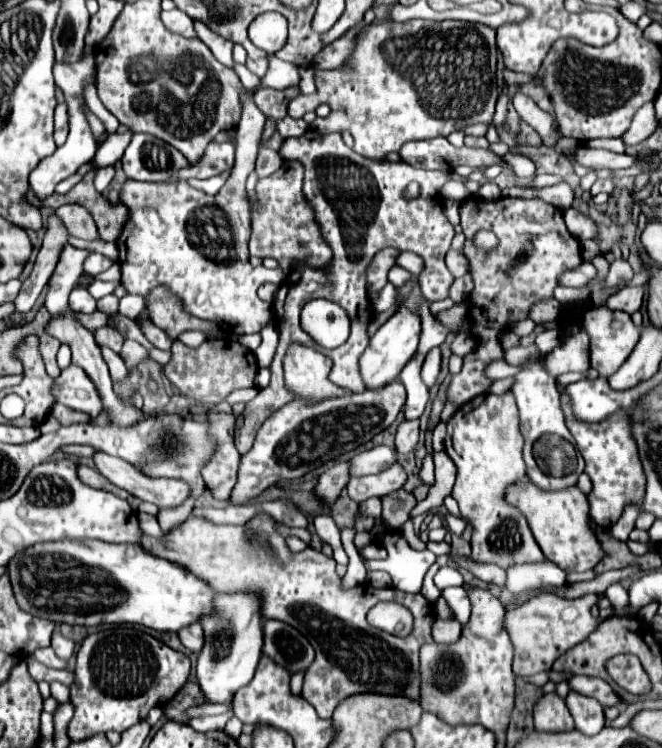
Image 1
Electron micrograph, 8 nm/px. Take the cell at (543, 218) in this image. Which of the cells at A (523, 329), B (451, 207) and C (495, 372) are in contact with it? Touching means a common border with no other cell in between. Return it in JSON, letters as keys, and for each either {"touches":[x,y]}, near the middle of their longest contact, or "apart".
{"A":{"touches":[515,319]},"B":{"touches":[459,213]},"C":{"touches":[486,366]}}

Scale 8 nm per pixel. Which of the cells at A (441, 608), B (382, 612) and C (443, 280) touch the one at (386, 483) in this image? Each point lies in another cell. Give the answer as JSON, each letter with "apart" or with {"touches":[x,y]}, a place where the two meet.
{"A":"apart","B":"apart","C":"apart"}

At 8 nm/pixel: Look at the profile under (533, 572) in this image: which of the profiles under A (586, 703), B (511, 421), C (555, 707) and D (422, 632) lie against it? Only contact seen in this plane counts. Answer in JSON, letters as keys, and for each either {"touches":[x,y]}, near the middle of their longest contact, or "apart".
{"A":"apart","B":{"touches":[525,563]},"C":"apart","D":"apart"}

